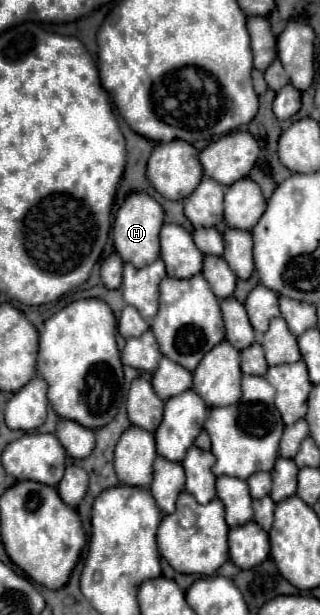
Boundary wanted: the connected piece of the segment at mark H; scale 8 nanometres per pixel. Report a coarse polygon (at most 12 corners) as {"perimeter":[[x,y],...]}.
{"perimeter":[[133,192],[115,214],[113,244],[123,262],[159,258],[161,204]]}

